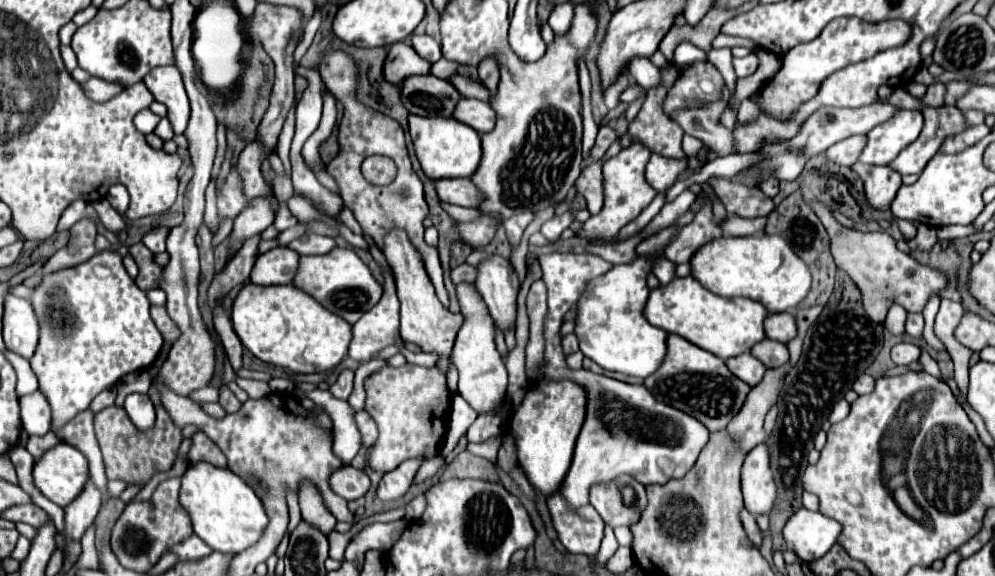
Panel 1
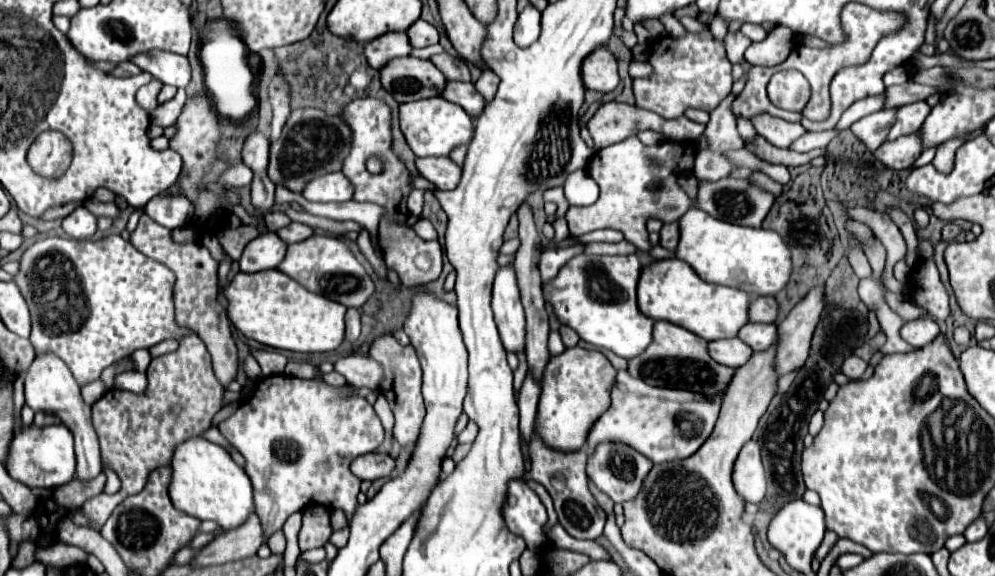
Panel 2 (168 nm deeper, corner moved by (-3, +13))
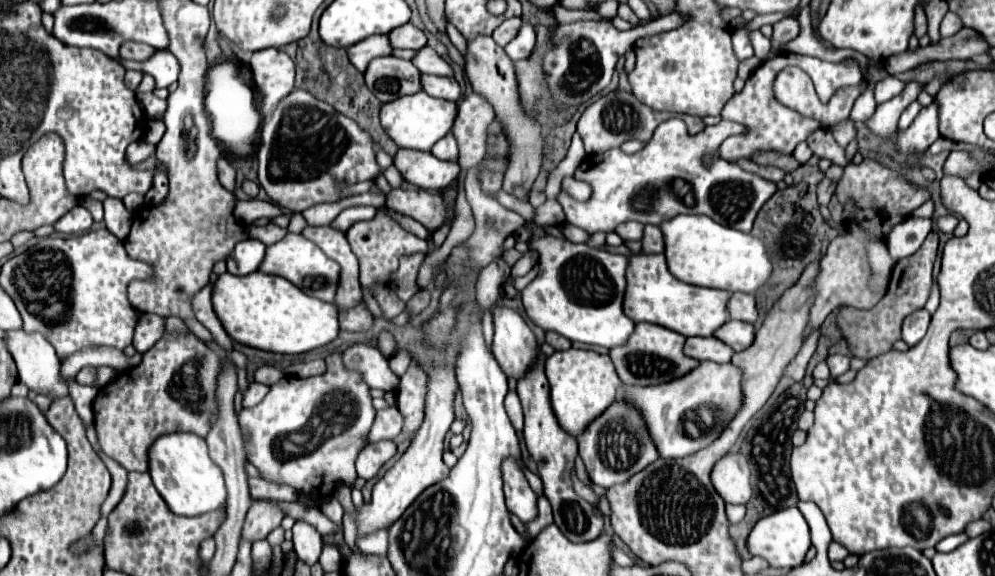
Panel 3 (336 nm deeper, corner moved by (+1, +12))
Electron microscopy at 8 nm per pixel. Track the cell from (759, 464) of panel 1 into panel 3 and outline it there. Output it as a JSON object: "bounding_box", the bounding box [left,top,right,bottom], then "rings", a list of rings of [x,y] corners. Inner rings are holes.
{"bounding_box":[712,452,752,504],"rings":[[[740,452],[726,454],[726,458],[716,462],[712,470],[712,482],[718,494],[722,494],[724,502],[746,504],[752,498],[750,464]]]}

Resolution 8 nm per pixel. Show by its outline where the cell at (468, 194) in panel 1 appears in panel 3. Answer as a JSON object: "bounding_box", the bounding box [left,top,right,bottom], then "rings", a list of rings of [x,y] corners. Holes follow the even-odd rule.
{"bounding_box":[394,148,460,192],"rings":[[[404,148],[398,150],[394,166],[402,172],[406,182],[422,190],[434,190],[434,192],[446,188],[460,174],[460,166],[456,162],[444,162],[430,152],[404,150]]]}

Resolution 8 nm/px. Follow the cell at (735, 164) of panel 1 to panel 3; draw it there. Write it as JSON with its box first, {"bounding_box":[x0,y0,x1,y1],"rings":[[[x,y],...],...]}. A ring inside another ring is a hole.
{"bounding_box":[874,76,908,104],"rings":[[[888,76],[888,78],[884,78],[882,82],[876,84],[876,90],[874,90],[876,104],[882,104],[882,102],[886,102],[886,100],[898,96],[898,94],[902,94],[902,90],[906,88],[906,84],[908,84],[908,82],[900,80],[900,78],[896,78],[896,76]]]}

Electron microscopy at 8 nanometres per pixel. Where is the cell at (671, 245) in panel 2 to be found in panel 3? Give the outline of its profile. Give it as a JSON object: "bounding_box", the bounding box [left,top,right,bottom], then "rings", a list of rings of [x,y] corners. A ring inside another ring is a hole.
{"bounding_box":[642,226,664,254],"rings":[[[646,226],[642,238],[642,252],[644,254],[660,254],[664,252],[664,236],[658,226]]]}

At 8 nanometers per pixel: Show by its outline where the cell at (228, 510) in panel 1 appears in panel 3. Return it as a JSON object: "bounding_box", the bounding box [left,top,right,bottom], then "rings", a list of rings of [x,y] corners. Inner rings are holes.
{"bounding_box":[150,432,228,516],"rings":[[[174,432],[158,438],[150,448],[150,476],[156,490],[178,516],[200,516],[226,506],[228,494],[222,470],[212,462],[206,440],[190,432]]]}

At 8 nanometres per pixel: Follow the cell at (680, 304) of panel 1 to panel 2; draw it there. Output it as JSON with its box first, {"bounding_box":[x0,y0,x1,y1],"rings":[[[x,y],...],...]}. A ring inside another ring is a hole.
{"bounding_box":[638,257,750,341],"rings":[[[676,257],[644,265],[638,281],[638,309],[642,315],[656,321],[666,319],[706,341],[736,337],[740,327],[748,323],[748,303],[750,297],[744,291],[706,283],[692,271],[688,263]]]}

